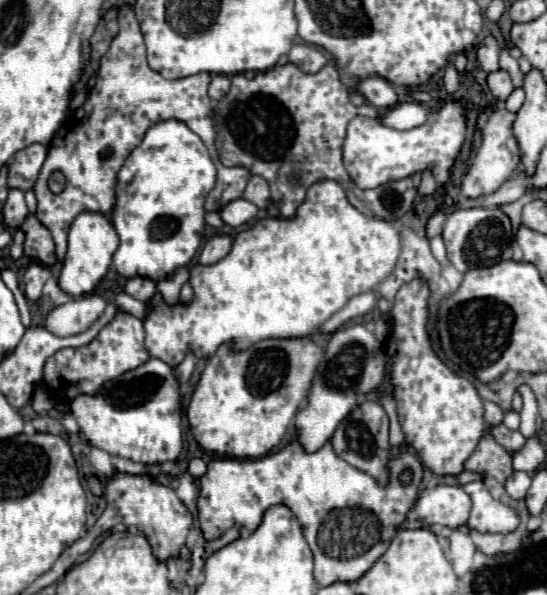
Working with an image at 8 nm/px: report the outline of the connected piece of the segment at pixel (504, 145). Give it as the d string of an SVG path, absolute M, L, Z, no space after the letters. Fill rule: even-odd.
M511 111L509 113L493 113L489 117L487 125L483 127L483 143L481 143L477 155L473 157L471 167L463 179L463 185L461 185L461 193L465 197L475 199L475 197L483 197L483 195L497 191L509 179L509 175L517 169L521 153L519 153L515 137L511 133L513 121L515 121L515 113L511 113Z

